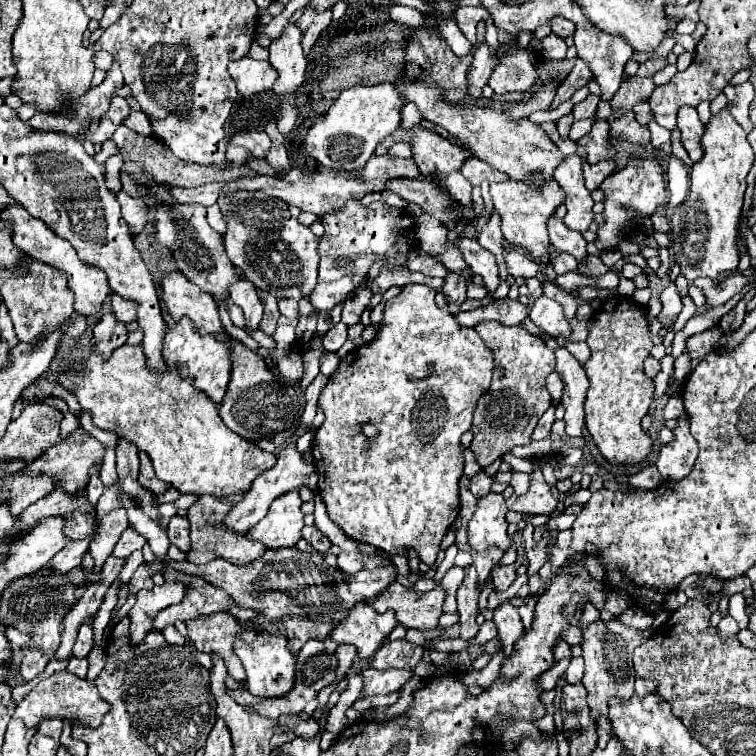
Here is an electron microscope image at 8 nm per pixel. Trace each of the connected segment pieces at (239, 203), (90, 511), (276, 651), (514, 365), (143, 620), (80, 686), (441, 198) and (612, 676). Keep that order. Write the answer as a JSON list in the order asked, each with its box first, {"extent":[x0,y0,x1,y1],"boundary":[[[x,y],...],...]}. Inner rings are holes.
[{"extent":[216,191,320,299],"boundary":[[[236,191],[220,195],[216,203],[228,225],[224,233],[228,259],[242,269],[246,279],[278,299],[300,299],[310,295],[316,285],[316,267],[320,263],[318,237],[310,227],[300,225],[298,219],[290,215],[284,201],[266,197],[262,191]]]},{"extent":[22,487,98,539],"boundary":[[[62,487],[50,491],[42,501],[36,501],[34,505],[28,505],[22,513],[22,525],[24,531],[30,531],[30,527],[36,527],[46,517],[64,517],[66,523],[66,535],[70,539],[84,539],[94,533],[94,525],[98,523],[96,509],[86,501],[86,495],[78,497],[78,493],[70,495]]]},{"extent":[234,631,296,697],"boundary":[[[262,631],[254,643],[246,643],[238,637],[234,641],[234,653],[240,657],[246,671],[246,689],[256,697],[278,697],[286,695],[294,683],[294,663],[296,657],[288,649],[288,641],[282,635],[270,635]]]},{"extent":[470,321,556,465],"boundary":[[[482,321],[474,329],[494,351],[496,365],[490,391],[480,397],[474,411],[474,439],[470,443],[470,451],[474,453],[478,465],[490,465],[490,461],[502,457],[506,451],[512,451],[516,445],[532,443],[532,431],[552,403],[552,397],[546,391],[546,377],[554,371],[556,359],[554,351],[550,351],[538,335],[528,333],[522,325],[506,327],[498,325],[498,321]],[[510,401],[516,401],[516,405],[510,405]],[[492,407],[498,407],[500,413],[494,415],[496,411],[492,411]]]},{"extent":[130,581,186,645],"boundary":[[[164,581],[162,585],[154,585],[154,589],[142,589],[138,593],[136,605],[130,609],[130,637],[132,645],[142,643],[144,635],[150,631],[150,625],[154,625],[154,613],[158,609],[166,609],[166,605],[174,605],[182,601],[182,595],[186,595],[186,587],[182,583],[168,583]]]},{"extent":[14,671,110,727],"boundary":[[[58,671],[50,679],[42,681],[32,689],[20,703],[16,703],[14,719],[24,721],[26,727],[36,727],[44,717],[66,717],[66,719],[82,719],[86,725],[98,727],[102,721],[102,715],[110,709],[110,705],[98,695],[98,689],[94,683],[88,683],[86,679],[74,677],[70,671]]]},{"extent":[386,177,458,227],"boundary":[[[400,177],[400,179],[388,181],[386,189],[404,197],[408,203],[420,205],[432,217],[440,219],[446,227],[452,227],[458,221],[458,215],[450,209],[450,197],[446,193],[442,193],[440,189],[436,189],[430,181]]]},{"extent":[582,617,650,725],"boundary":[[[614,617],[610,623],[602,623],[596,621],[592,625],[588,625],[586,629],[582,629],[584,635],[584,643],[582,643],[582,657],[586,661],[586,671],[582,677],[582,683],[588,691],[588,701],[590,701],[590,717],[592,721],[598,725],[598,719],[604,715],[606,719],[610,719],[608,711],[610,711],[610,697],[626,697],[630,699],[634,695],[634,667],[632,667],[632,657],[630,653],[648,641],[650,637],[650,629],[640,633],[636,629],[630,629],[622,623],[618,623],[618,619]]]}]

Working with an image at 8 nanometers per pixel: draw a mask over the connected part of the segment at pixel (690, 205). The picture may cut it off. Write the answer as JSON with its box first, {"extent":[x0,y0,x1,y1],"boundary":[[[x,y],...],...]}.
{"extent":[670,105,754,283],"boundary":[[[730,105],[710,117],[700,145],[704,155],[692,165],[690,193],[686,201],[672,213],[670,241],[674,247],[674,257],[688,281],[694,281],[696,277],[710,277],[718,283],[718,275],[722,271],[736,269],[740,261],[736,235],[746,191],[746,175],[752,169],[754,151],[746,141],[746,131],[730,115]]]}

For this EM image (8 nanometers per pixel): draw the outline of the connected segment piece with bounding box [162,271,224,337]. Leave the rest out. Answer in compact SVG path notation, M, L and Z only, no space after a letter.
M172 271L162 279L162 299L174 321L188 315L200 335L216 335L224 331L218 317L218 303L182 273Z

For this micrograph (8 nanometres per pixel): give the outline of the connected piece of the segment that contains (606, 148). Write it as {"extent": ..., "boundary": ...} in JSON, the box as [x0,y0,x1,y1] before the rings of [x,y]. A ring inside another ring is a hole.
{"extent":[580,119,616,165],"boundary":[[[596,119],[596,123],[592,125],[592,131],[584,135],[580,143],[586,147],[586,153],[588,153],[586,161],[590,165],[616,157],[616,149],[610,145],[610,127],[604,119]]]}

